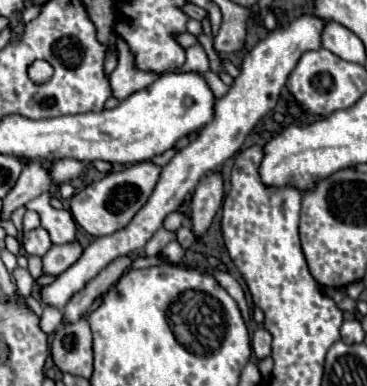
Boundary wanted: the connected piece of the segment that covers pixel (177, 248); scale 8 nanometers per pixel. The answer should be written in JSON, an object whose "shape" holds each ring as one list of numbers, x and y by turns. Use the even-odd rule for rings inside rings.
{"shape":[[174,240,174,242,170,242,166,248,162,248,162,254,166,254,170,262,180,262,182,256,184,256,184,250,182,250,182,246]]}

